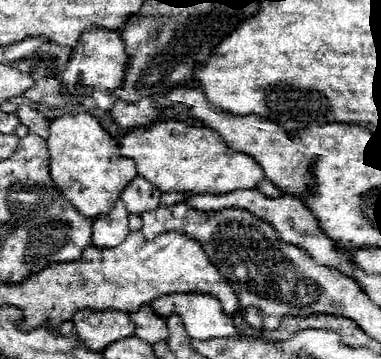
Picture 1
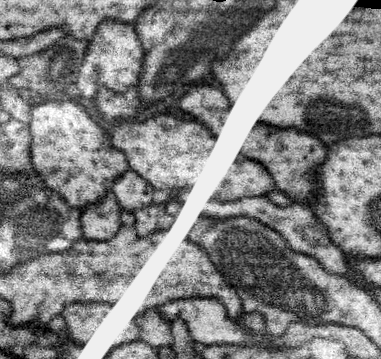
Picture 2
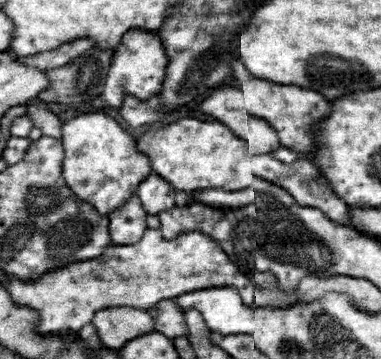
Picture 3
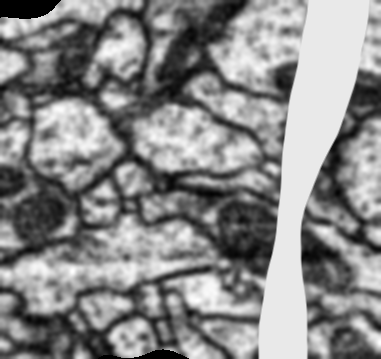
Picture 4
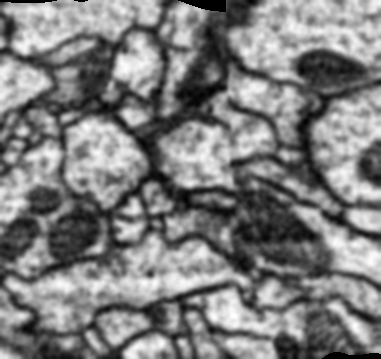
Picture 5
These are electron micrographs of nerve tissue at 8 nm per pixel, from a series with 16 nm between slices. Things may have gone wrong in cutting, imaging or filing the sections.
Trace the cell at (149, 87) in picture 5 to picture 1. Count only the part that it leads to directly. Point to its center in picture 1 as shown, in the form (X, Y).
(98, 65)

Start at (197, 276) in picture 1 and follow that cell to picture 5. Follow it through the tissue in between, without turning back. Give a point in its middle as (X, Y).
(66, 299)

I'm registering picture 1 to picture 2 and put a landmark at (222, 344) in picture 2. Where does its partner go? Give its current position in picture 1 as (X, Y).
(218, 338)

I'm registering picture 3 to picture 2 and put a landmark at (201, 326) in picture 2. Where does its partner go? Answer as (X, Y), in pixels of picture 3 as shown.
(217, 316)

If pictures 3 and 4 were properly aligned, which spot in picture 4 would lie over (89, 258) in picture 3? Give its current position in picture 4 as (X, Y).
(61, 241)

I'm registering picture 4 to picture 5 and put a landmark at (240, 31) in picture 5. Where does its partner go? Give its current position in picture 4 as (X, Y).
(217, 43)

